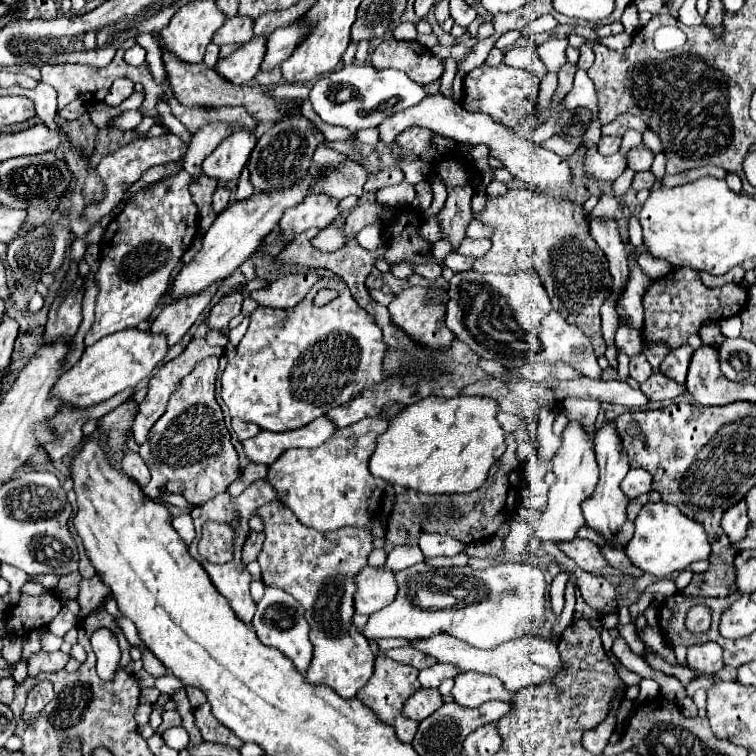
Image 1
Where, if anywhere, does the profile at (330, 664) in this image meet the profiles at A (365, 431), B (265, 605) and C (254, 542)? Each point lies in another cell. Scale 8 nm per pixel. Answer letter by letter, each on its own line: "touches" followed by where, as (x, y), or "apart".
A: touches (312, 527)
B: touches (304, 616)
C: touches (262, 545)

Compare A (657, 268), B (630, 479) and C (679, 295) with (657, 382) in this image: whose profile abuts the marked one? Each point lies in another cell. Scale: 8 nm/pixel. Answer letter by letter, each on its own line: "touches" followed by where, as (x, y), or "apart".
A: apart
B: apart
C: apart

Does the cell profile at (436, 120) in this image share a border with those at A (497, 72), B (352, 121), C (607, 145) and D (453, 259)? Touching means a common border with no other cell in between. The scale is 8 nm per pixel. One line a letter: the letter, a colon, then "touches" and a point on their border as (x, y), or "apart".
A: touches (485, 114)
B: touches (408, 107)
C: apart
D: apart

